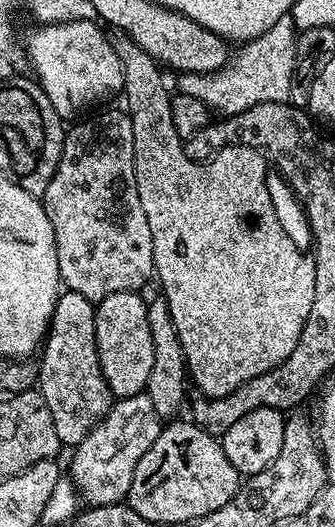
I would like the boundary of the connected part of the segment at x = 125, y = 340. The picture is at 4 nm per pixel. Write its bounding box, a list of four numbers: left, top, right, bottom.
[96,291,154,399]

